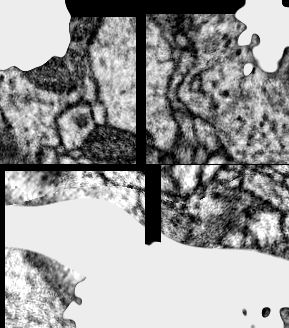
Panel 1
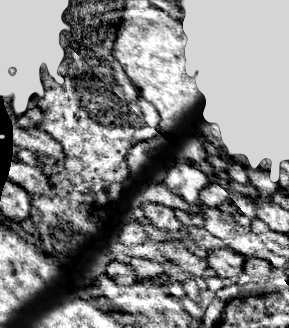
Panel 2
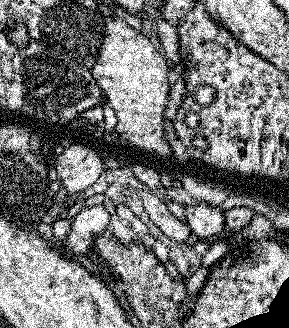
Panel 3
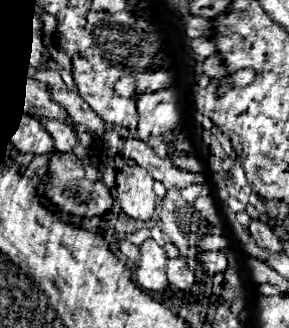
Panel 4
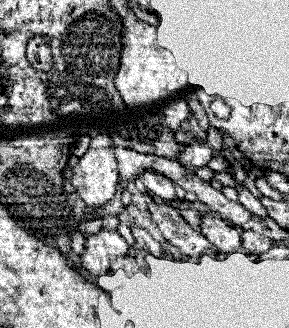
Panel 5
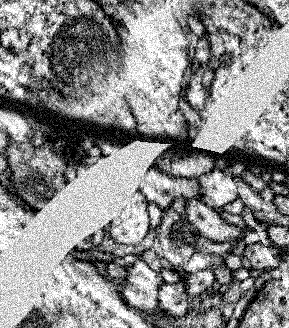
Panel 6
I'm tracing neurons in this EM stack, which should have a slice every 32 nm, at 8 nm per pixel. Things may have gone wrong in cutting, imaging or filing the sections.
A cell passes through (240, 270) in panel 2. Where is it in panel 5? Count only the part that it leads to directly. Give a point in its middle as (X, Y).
(226, 238)

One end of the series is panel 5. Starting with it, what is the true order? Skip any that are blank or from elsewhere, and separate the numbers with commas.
5, 3, 2, 1, 6, 4

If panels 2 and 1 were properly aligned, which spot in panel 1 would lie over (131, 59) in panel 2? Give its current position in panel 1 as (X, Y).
(100, 56)

